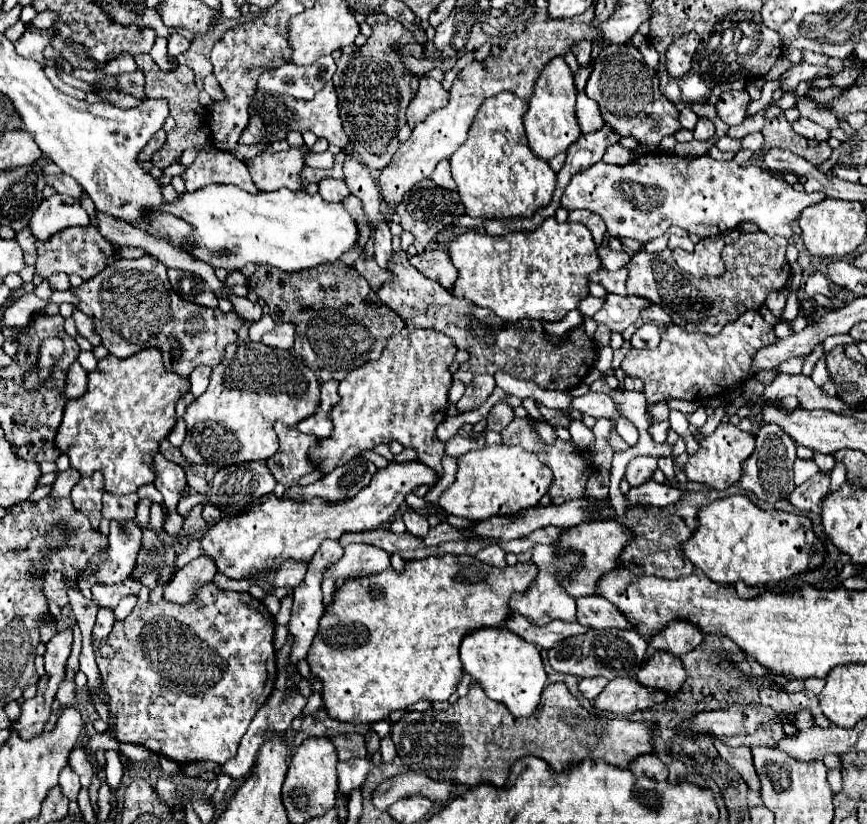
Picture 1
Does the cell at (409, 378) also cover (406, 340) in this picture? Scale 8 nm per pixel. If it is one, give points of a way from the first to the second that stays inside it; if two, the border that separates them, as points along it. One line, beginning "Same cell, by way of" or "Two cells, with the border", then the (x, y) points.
Same cell, by way of (408, 376)

